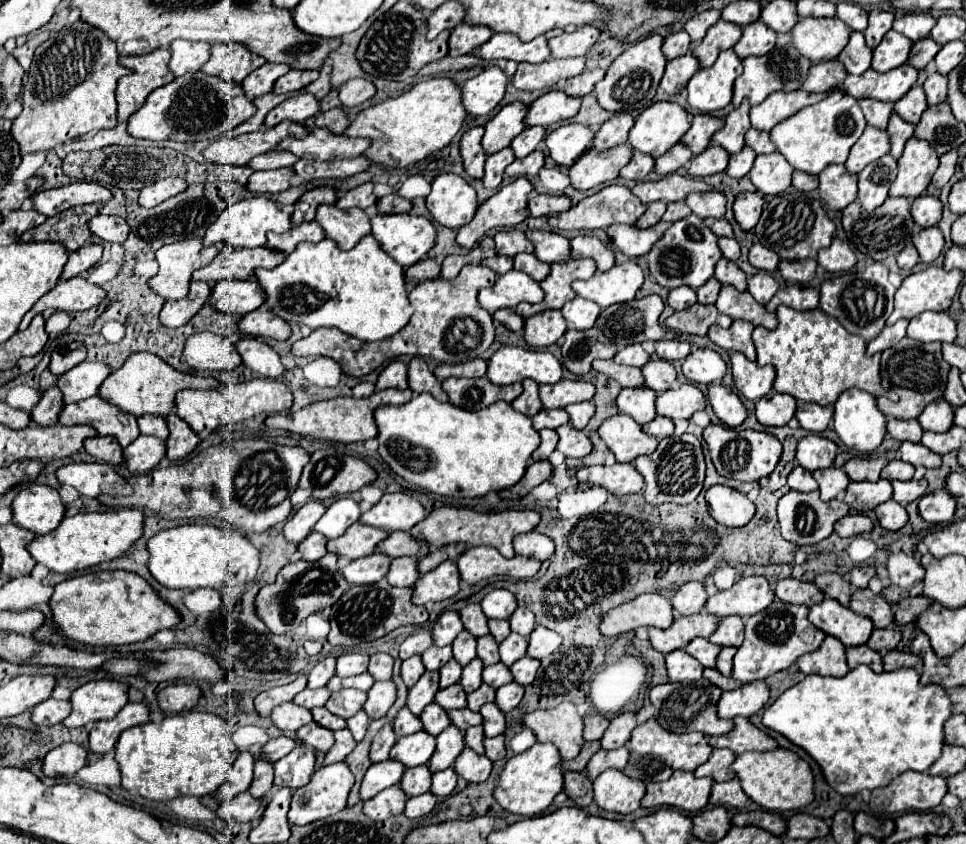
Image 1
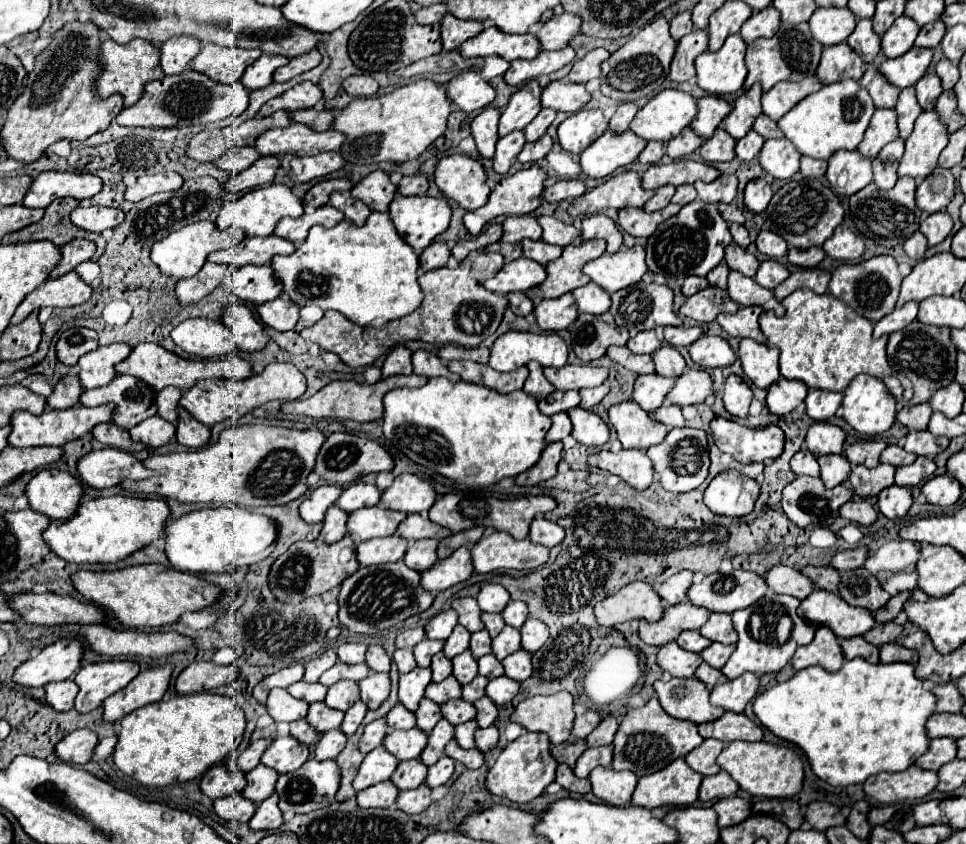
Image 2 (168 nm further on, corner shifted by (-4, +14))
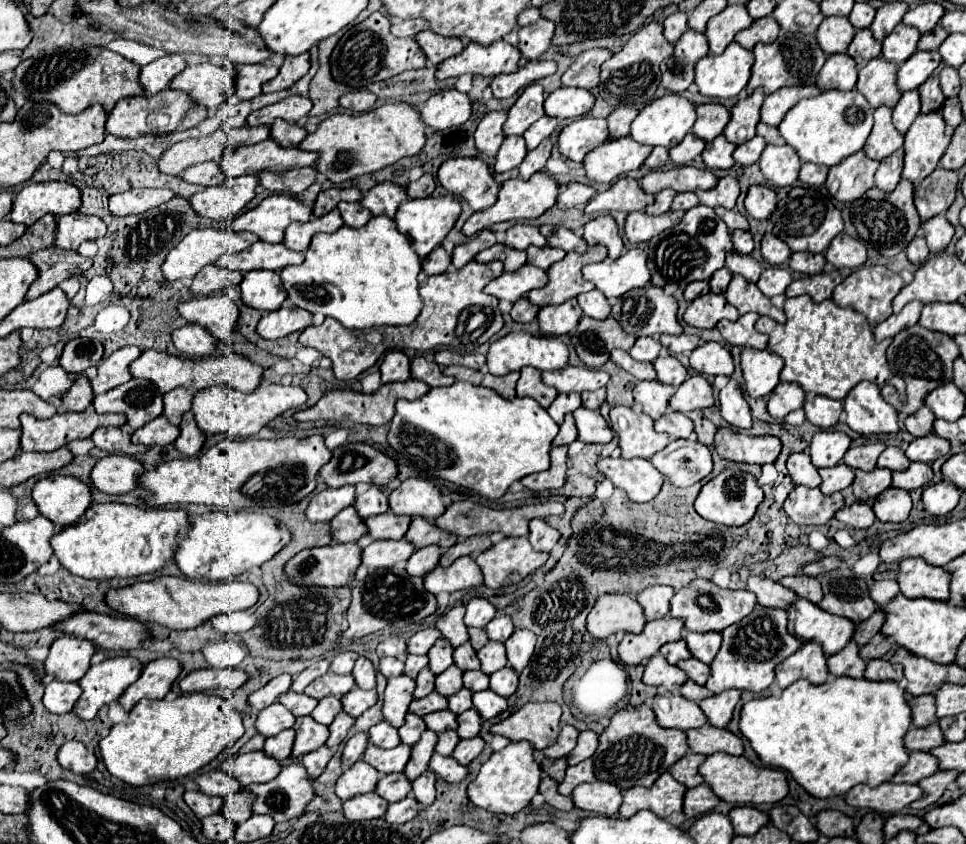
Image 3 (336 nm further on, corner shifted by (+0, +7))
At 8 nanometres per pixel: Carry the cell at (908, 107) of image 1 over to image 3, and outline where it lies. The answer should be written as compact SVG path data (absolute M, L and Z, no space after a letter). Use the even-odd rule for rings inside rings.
M931 76L923 86L917 88L919 90L919 96L921 96L921 112L927 114L927 112L935 112L943 106L945 102L945 96L939 88L939 78L937 76Z

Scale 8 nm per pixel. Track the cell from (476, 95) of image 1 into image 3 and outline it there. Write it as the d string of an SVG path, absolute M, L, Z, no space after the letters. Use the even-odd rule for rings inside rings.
M449 88L433 94L421 108L423 122L431 130L445 130L451 126L459 126L469 120L471 112L473 108L469 96L465 92L459 92L457 88Z

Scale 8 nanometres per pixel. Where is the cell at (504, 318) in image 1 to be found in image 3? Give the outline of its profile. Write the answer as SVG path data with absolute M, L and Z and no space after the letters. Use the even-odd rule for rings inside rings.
M519 298L515 304L513 304L513 310L511 310L511 318L515 322L533 322L535 316L537 316L539 308L533 306L527 298Z

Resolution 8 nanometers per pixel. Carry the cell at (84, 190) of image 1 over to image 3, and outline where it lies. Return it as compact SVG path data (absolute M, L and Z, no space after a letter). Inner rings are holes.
M37 182L25 186L13 202L9 214L11 222L23 222L31 226L45 214L71 214L81 206L81 192L69 182Z

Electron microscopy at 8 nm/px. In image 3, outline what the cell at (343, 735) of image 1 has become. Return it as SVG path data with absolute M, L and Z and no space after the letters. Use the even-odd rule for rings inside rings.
M321 746L321 748L313 750L311 754L305 754L305 756L301 758L301 764L307 768L307 772L309 772L311 778L317 778L317 776L321 776L321 772L325 770L327 762L331 760L331 756L333 756L333 750L327 748L327 746Z

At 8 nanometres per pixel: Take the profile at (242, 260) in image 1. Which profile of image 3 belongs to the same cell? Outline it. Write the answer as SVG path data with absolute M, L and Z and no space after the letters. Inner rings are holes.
M257 240L247 250L241 250L237 254L223 254L215 264L229 268L229 270L281 270L291 264L301 264L305 260L303 252L289 250L283 244L269 244Z

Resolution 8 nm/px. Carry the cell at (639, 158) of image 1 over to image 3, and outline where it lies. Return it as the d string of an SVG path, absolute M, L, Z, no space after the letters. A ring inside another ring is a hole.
M655 146L653 152L649 154L649 158L645 160L645 166L651 168L651 170L657 170L657 168L661 168L667 160L669 160L669 150L663 148L663 146Z

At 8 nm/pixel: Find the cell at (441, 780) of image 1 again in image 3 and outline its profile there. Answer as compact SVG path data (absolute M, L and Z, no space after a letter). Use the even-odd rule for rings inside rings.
M431 770L423 772L417 780L413 780L413 796L419 800L421 806L433 804L433 800L435 800L435 782L437 782L437 776Z

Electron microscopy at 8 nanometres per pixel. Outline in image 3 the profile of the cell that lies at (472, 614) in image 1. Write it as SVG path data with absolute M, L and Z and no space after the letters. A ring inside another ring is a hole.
M455 606L447 614L443 614L435 624L443 632L443 638L447 638L453 646L459 646L469 640L463 616L465 616L465 606Z

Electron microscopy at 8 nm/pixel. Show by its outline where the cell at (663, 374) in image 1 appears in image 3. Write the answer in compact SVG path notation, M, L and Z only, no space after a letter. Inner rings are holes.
M659 356L653 362L653 368L657 372L657 380L663 384L671 384L671 386L679 386L683 384L683 380L687 378L687 370L685 366L675 358L675 356Z

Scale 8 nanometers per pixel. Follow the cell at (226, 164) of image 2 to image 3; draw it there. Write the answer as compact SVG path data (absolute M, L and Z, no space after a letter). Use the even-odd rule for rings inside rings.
M203 162L195 164L187 170L181 172L181 178L191 182L191 184L201 184L201 186L219 186L227 176L219 172L219 162Z

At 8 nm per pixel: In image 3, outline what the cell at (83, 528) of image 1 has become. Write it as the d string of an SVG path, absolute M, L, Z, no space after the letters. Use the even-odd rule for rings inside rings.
M93 504L75 524L59 530L51 536L51 548L55 556L59 558L61 566L67 568L71 574L83 576L83 578L129 578L129 576L141 576L147 572L155 572L167 564L175 556L177 542L187 534L189 530L189 516L181 508L139 508L129 504Z

